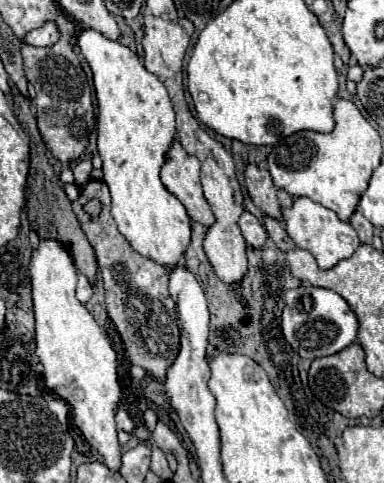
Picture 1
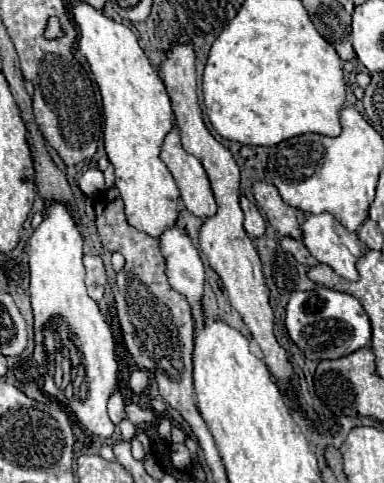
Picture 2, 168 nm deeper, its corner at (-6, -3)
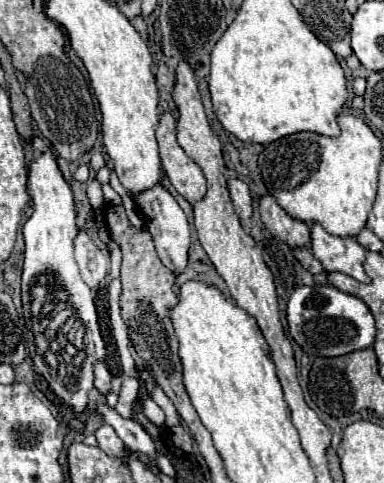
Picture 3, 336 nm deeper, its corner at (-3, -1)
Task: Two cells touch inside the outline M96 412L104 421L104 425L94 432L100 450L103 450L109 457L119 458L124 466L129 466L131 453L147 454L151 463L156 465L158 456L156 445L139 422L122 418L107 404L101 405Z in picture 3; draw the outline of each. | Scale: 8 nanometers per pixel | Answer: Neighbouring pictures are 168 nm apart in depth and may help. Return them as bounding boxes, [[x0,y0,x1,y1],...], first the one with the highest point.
[[96,404,158,465],[94,423,132,466]]

